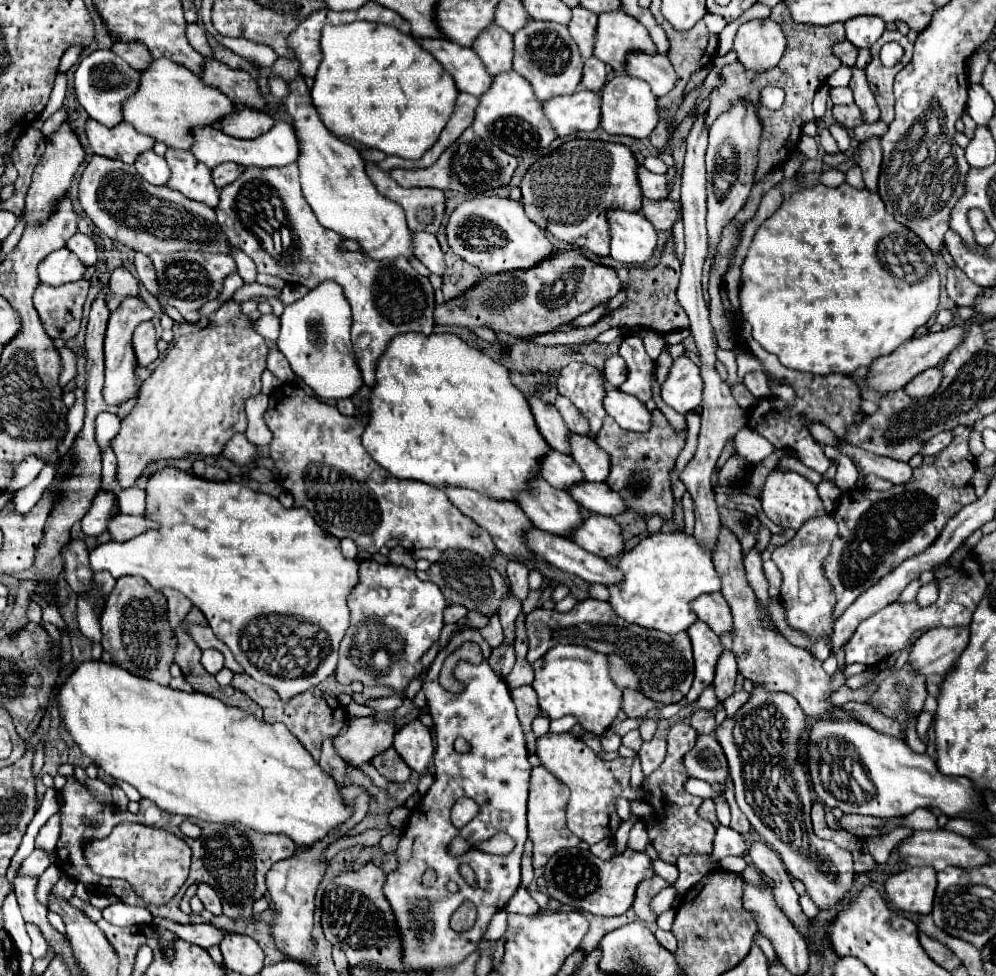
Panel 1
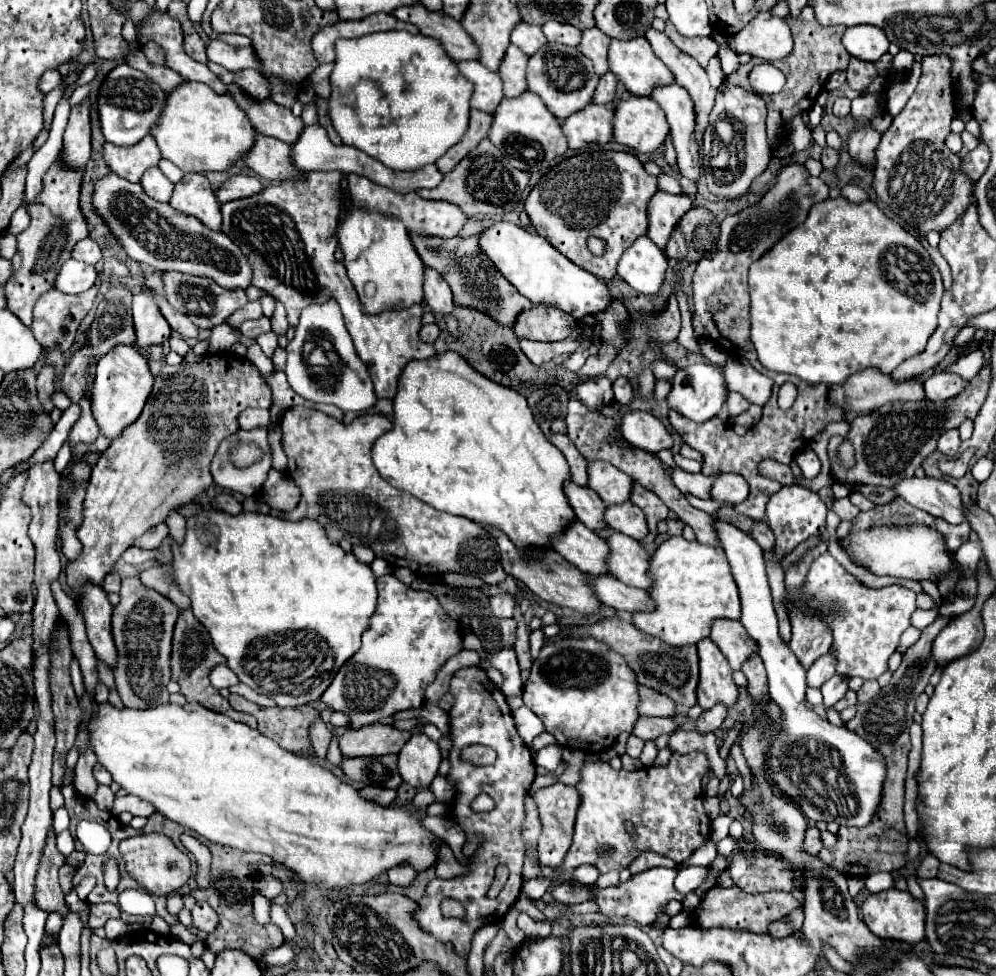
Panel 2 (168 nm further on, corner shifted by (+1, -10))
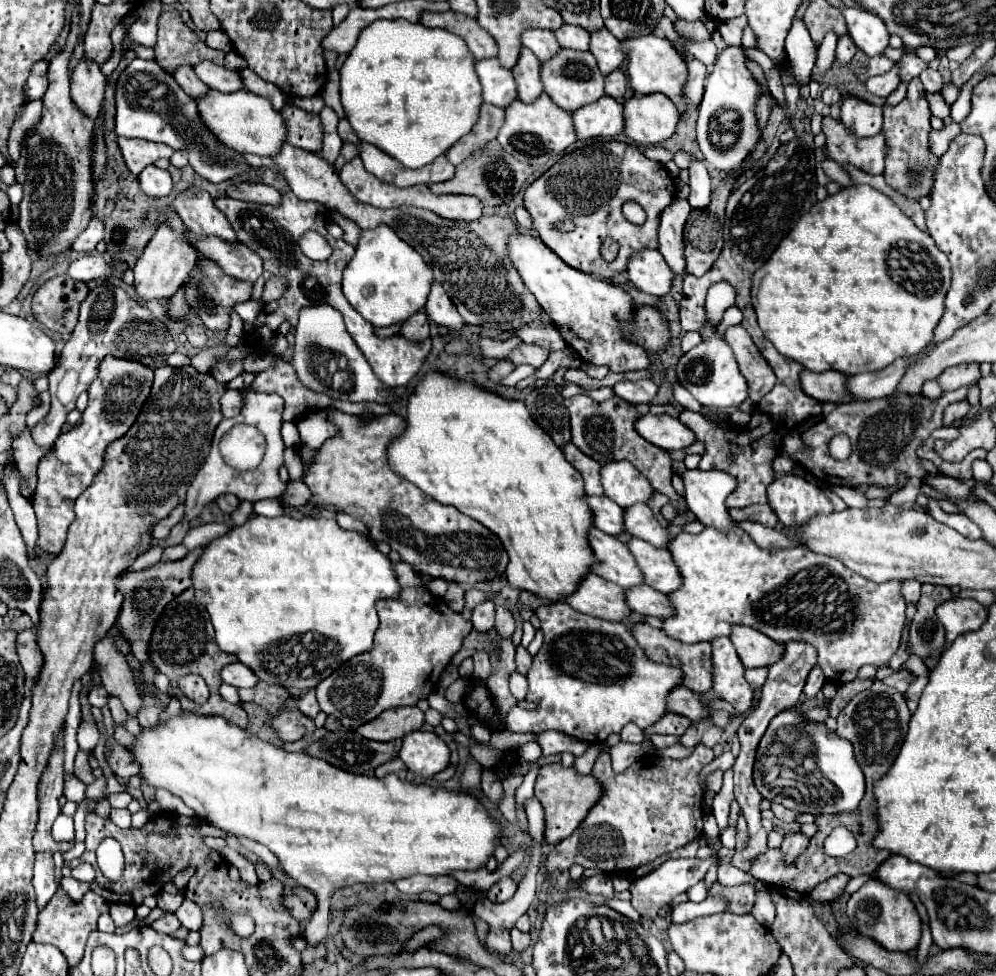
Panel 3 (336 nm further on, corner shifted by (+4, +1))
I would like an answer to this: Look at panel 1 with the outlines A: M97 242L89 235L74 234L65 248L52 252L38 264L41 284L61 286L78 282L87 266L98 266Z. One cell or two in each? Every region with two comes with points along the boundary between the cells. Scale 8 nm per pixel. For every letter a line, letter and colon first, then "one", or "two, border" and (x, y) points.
A: two, border (66, 247), (76, 256), (86, 266)

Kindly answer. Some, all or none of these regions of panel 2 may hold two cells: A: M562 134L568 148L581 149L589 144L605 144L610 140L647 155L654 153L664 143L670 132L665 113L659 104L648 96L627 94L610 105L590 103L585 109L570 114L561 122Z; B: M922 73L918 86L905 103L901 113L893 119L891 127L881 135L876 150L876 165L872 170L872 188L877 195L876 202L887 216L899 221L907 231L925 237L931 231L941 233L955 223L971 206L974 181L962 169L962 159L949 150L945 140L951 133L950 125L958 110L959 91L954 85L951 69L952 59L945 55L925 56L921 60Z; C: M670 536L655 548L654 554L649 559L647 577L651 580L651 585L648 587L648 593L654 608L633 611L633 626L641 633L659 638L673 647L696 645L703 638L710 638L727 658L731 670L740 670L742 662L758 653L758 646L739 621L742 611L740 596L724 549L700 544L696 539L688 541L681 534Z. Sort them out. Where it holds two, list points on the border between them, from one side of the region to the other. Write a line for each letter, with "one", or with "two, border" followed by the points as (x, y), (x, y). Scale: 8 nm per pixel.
A: two, border (613, 104), (613, 115), (611, 118), (612, 139)
B: one
C: two, border (738, 620), (726, 617), (716, 618), (710, 625), (708, 637)

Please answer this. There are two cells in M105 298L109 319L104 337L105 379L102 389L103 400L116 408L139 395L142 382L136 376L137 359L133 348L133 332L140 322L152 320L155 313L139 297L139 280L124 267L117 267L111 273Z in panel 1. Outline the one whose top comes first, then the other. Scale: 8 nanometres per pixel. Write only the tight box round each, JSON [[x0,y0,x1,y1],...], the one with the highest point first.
[[105,267,139,313],[102,295,154,408]]

